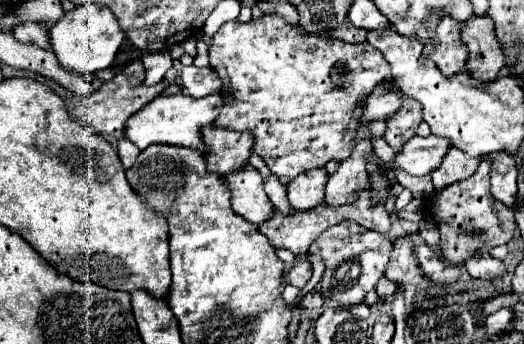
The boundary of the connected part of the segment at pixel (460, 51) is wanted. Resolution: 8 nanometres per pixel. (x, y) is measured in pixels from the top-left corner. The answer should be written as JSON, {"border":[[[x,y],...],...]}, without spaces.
{"border":[[[451,16],[439,18],[435,36],[431,38],[439,44],[437,46],[427,44],[423,50],[423,54],[429,56],[445,76],[453,76],[453,74],[461,72],[465,66],[465,60],[467,60],[467,48],[465,48],[465,44],[461,44],[461,38],[459,38],[461,26],[463,24],[459,24]]]}

